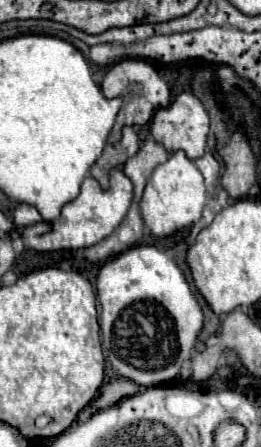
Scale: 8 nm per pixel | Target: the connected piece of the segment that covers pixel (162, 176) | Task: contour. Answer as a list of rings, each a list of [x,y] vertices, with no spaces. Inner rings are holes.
[[[178,150],[152,172],[152,176],[144,188],[140,210],[142,210],[144,224],[152,230],[152,234],[168,236],[178,228],[186,228],[186,226],[192,226],[194,222],[198,222],[202,216],[204,202],[206,202],[204,178],[202,178],[200,170],[194,166],[194,162],[188,160],[184,152]]]

